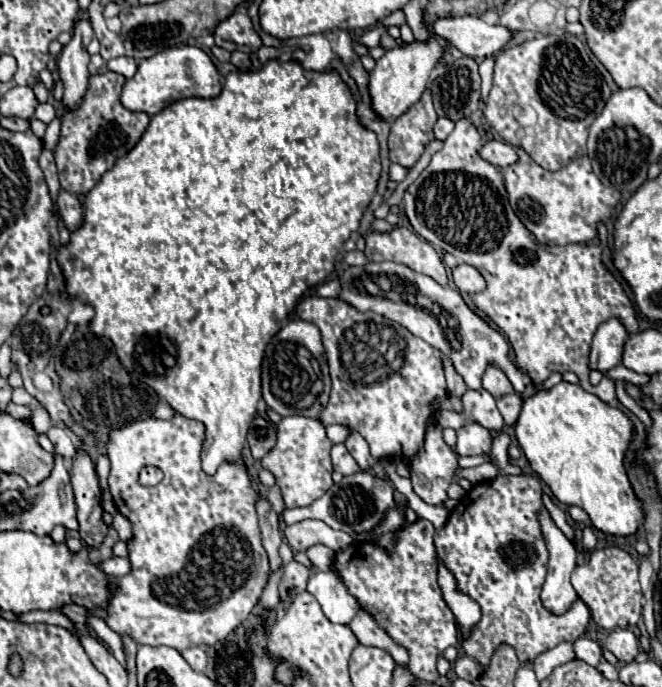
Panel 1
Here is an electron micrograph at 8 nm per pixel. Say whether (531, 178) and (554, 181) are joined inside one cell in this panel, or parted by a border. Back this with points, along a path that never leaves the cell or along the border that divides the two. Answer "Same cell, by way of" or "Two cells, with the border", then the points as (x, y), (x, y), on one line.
Same cell, by way of (535, 179)

